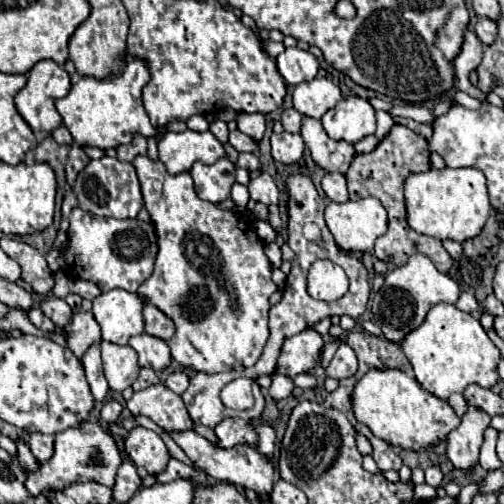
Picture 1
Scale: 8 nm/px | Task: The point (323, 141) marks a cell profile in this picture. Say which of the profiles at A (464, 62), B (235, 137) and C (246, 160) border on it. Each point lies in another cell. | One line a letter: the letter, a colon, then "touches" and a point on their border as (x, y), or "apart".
A: apart
B: apart
C: apart

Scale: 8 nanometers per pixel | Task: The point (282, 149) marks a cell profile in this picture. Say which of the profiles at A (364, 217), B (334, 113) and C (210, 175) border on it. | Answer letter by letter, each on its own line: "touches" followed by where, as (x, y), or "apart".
A: apart
B: apart
C: apart

